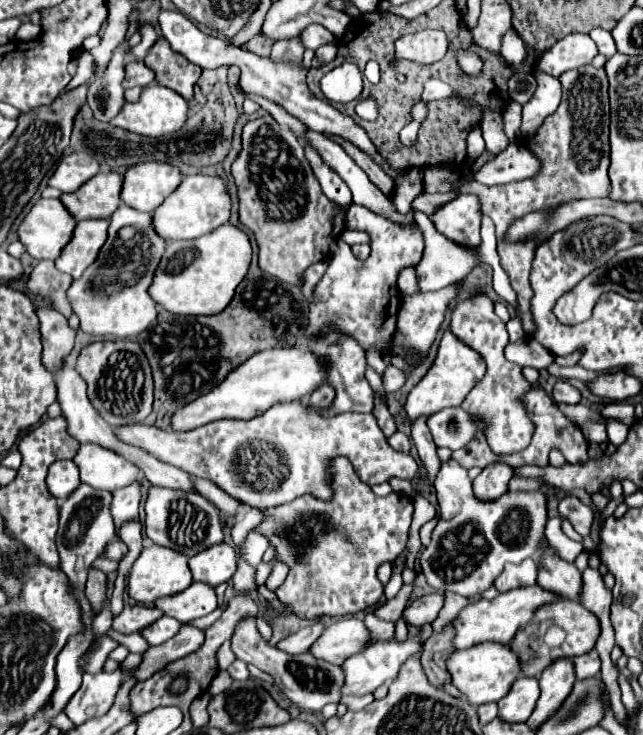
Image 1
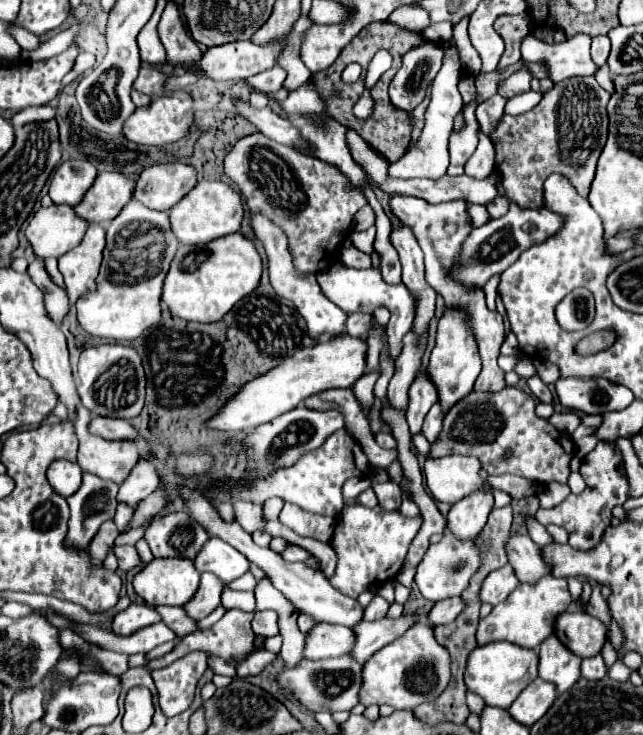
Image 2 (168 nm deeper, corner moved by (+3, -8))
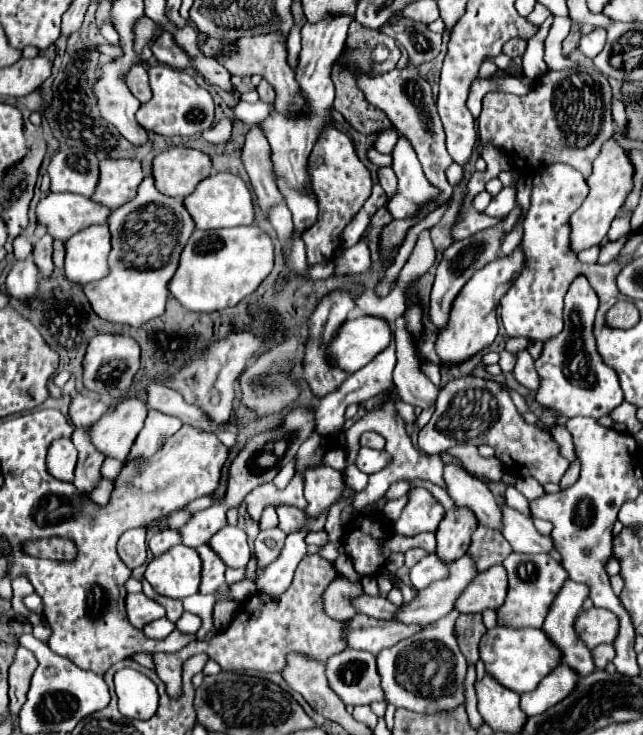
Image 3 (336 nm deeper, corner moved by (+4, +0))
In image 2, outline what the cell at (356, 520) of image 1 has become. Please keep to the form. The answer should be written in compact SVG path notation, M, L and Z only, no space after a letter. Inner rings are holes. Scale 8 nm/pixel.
M352 477L344 483L344 509L342 515L336 519L336 529L330 539L330 547L338 555L336 573L330 577L332 587L342 591L344 595L358 599L360 593L368 591L372 583L378 579L396 577L400 567L404 565L408 547L416 537L422 517L404 517L400 511L386 511L382 507L368 509L358 501L358 495L366 489L368 479Z

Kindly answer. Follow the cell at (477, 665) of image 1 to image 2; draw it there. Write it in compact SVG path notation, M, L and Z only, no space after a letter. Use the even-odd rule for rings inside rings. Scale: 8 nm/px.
M488 643L484 647L476 647L468 655L466 671L464 671L464 683L466 689L480 695L486 705L508 709L514 699L520 695L520 691L532 683L538 677L538 663L536 653L524 647L516 647L514 643Z

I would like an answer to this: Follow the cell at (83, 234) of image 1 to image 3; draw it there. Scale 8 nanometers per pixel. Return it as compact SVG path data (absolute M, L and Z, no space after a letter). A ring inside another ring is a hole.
M91 225L91 227L75 233L73 237L69 237L65 241L65 249L67 249L67 255L65 255L65 275L73 283L85 285L85 283L99 281L105 275L109 275L107 257L109 257L109 251L111 251L111 233L109 233L107 225Z

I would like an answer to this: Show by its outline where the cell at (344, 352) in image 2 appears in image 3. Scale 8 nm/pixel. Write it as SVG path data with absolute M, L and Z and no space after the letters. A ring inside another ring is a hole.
M373 315L345 321L331 345L331 357L347 373L355 373L373 361L391 343L391 325Z

